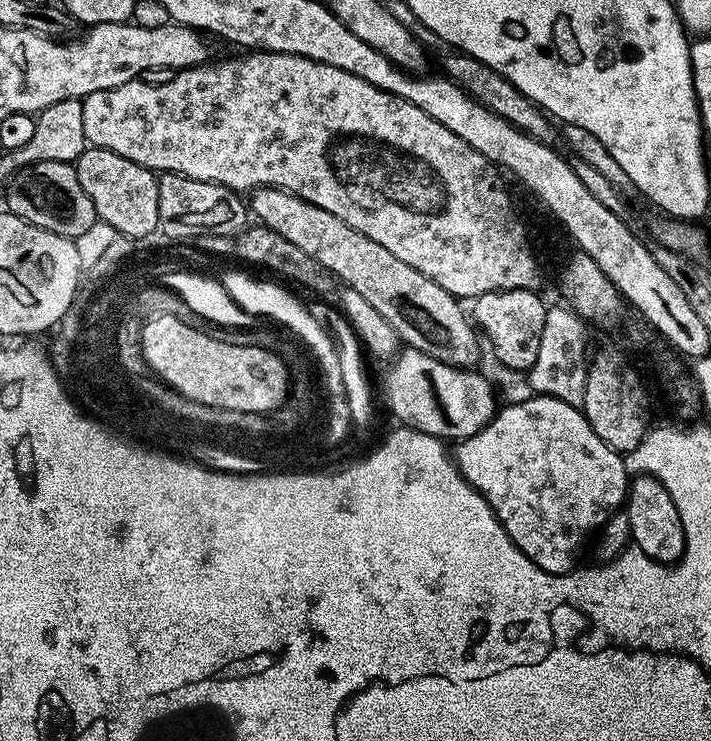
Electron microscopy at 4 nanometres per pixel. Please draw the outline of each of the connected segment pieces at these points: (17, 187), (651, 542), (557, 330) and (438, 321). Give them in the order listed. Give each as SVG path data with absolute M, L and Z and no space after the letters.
M38 162L28 165L27 168L21 168L12 177L6 191L8 191L7 211L59 236L69 238L80 236L98 220L94 202L90 202L90 194L82 190L82 182L78 182L75 167L66 162Z
M647 474L631 477L626 497L626 515L628 517L628 535L631 543L659 564L673 565L684 556L684 547L688 544L684 537L682 518L674 498L666 490L661 480Z
M549 305L546 323L542 328L541 345L534 366L528 369L526 379L533 393L556 397L567 405L581 407L585 398L585 378L587 376L586 336L580 317L567 305Z
M257 188L251 196L251 215L261 225L277 231L303 254L314 258L337 281L340 279L343 287L358 290L358 294L394 326L396 335L407 347L422 350L422 354L430 354L430 358L438 358L438 362L453 364L456 368L475 365L481 344L477 329L469 313L460 309L461 301L442 290L438 282L414 270L414 266L406 266L402 258L394 258L386 246L346 226L342 218L334 218L330 210L322 210L322 206L314 206L301 196L281 188Z

